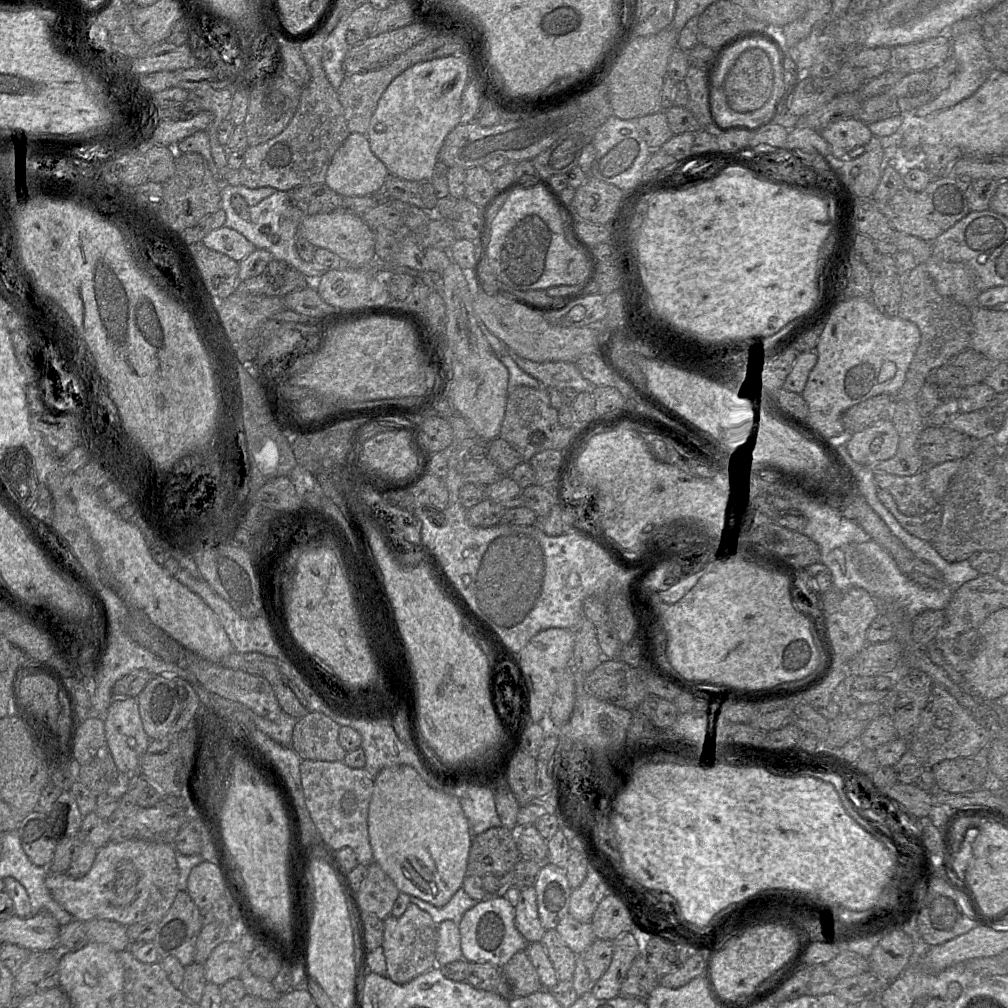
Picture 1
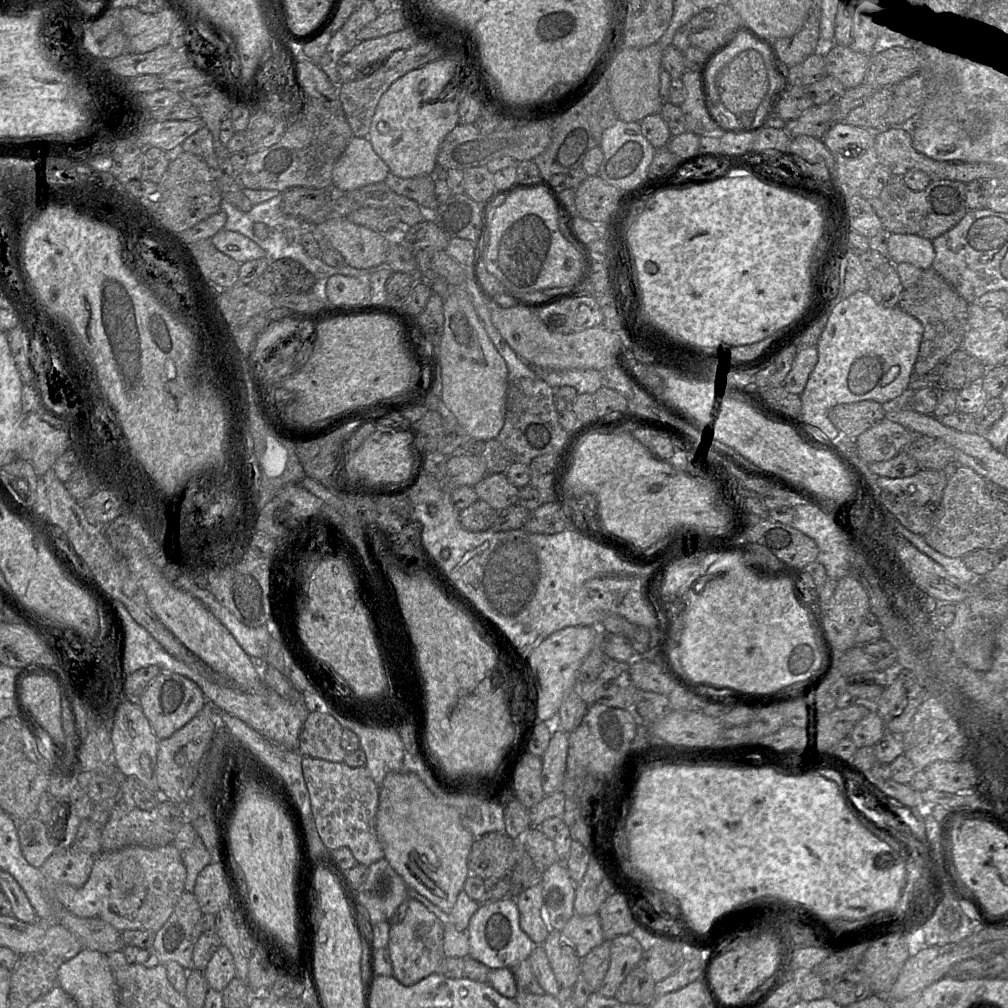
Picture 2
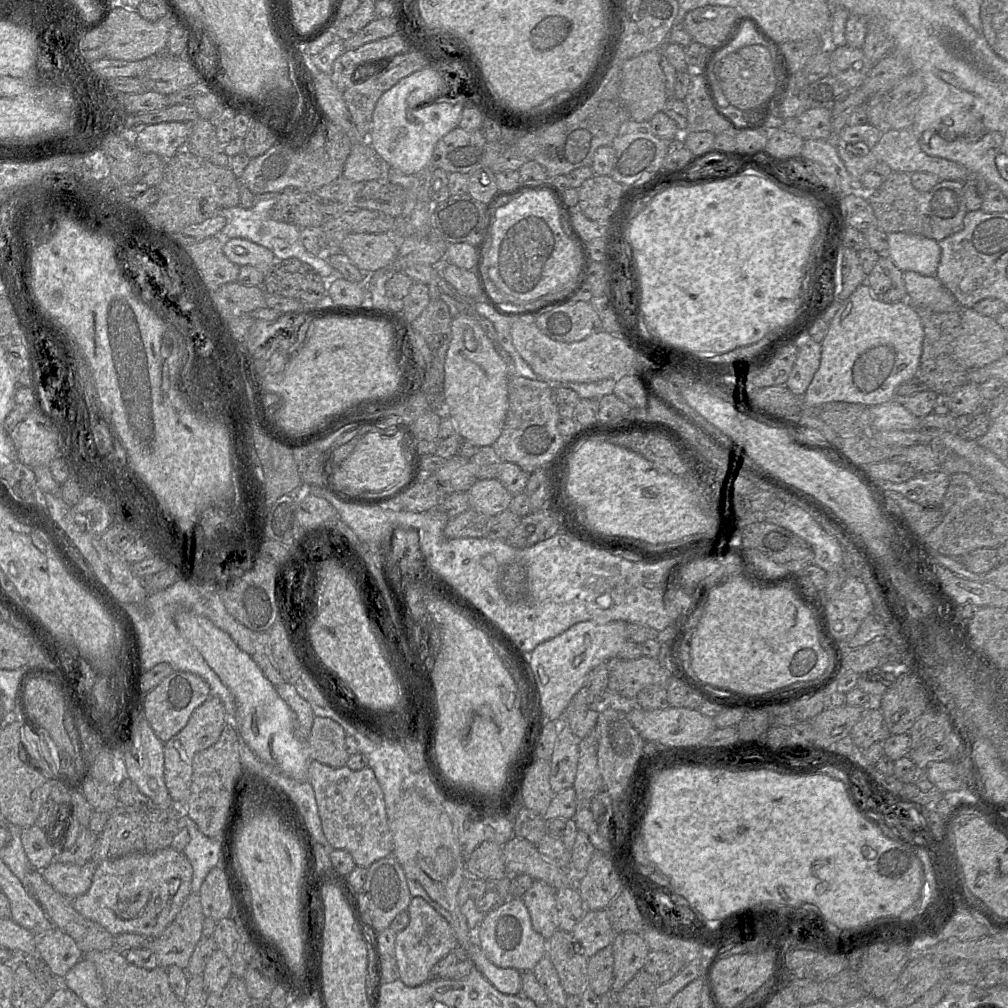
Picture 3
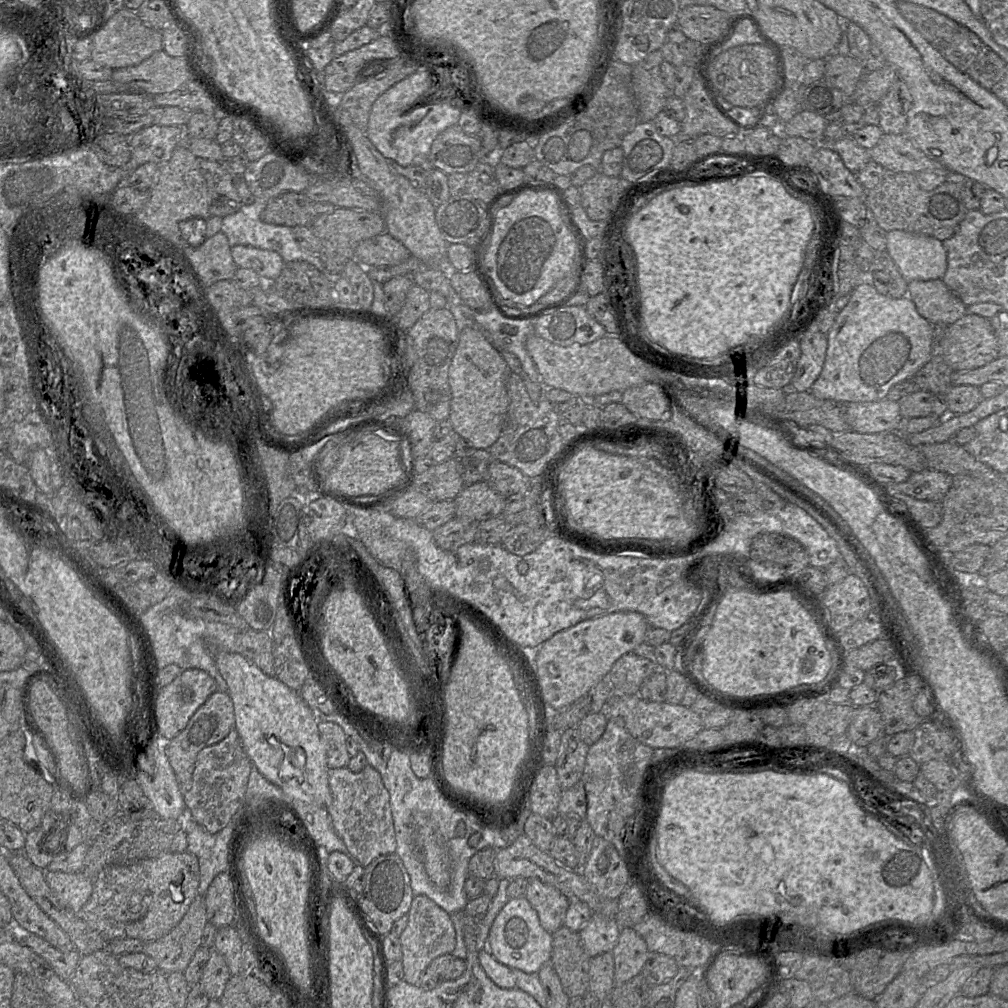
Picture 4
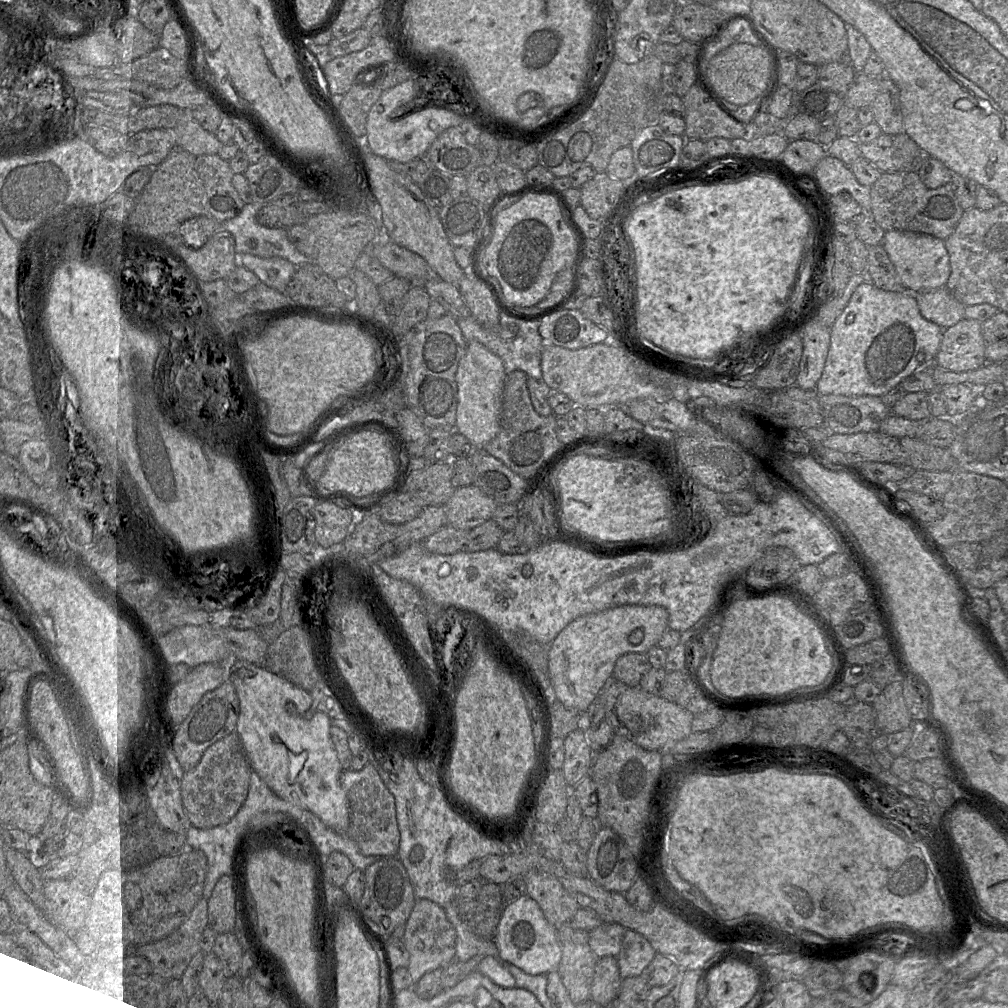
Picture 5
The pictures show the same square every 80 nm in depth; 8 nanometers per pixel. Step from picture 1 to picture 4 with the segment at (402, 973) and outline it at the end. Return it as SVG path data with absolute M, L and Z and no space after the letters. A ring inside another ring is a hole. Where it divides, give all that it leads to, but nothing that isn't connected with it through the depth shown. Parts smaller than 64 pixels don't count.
M426 896L413 898L408 912L408 923L399 937L402 949L404 981L418 985L431 962L443 955L452 954L456 946L456 932L449 913Z

